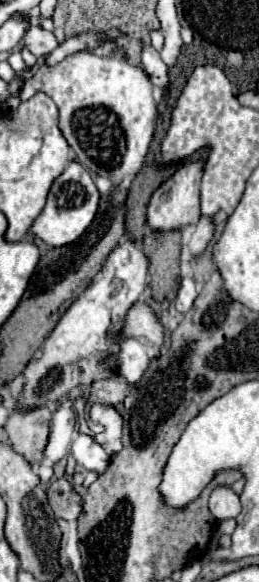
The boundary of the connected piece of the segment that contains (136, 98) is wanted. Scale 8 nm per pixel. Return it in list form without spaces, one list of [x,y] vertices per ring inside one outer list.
[[[73,54],[55,66],[41,66],[33,78],[25,80],[19,96],[21,100],[27,100],[35,92],[45,92],[53,98],[59,108],[59,128],[79,156],[79,162],[87,166],[91,174],[107,176],[113,184],[119,184],[125,176],[135,176],[141,170],[155,130],[157,104],[153,100],[153,84],[149,76],[141,66],[127,64],[125,54]]]

